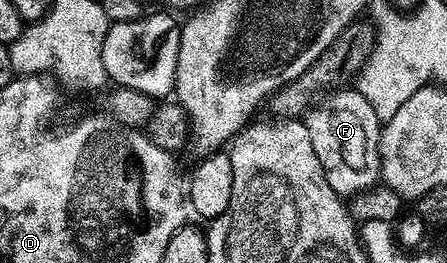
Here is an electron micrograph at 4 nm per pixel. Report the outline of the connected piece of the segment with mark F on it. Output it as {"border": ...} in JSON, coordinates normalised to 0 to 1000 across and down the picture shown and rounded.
{"border":[[[763,338],[725,365],[676,464],[694,506],[694,536],[702,551],[702,582],[711,582],[711,612],[720,612],[720,643],[729,688],[738,688],[738,719],[763,749],[803,749],[832,722],[852,692],[850,673],[850,506],[855,460],[846,430],[837,430],[837,399],[810,369],[794,338]]]}

